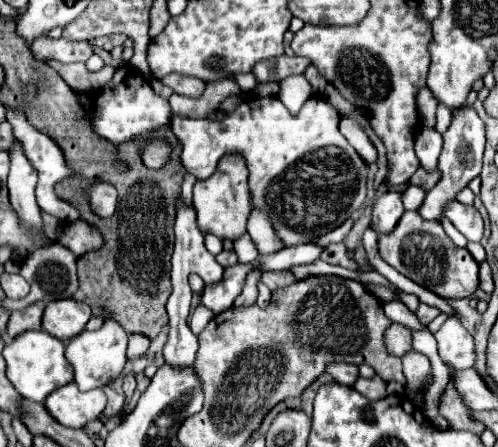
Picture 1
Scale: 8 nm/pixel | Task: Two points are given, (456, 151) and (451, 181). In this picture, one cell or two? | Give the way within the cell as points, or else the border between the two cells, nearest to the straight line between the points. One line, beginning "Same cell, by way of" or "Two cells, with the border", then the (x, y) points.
Same cell, by way of (446, 168)

